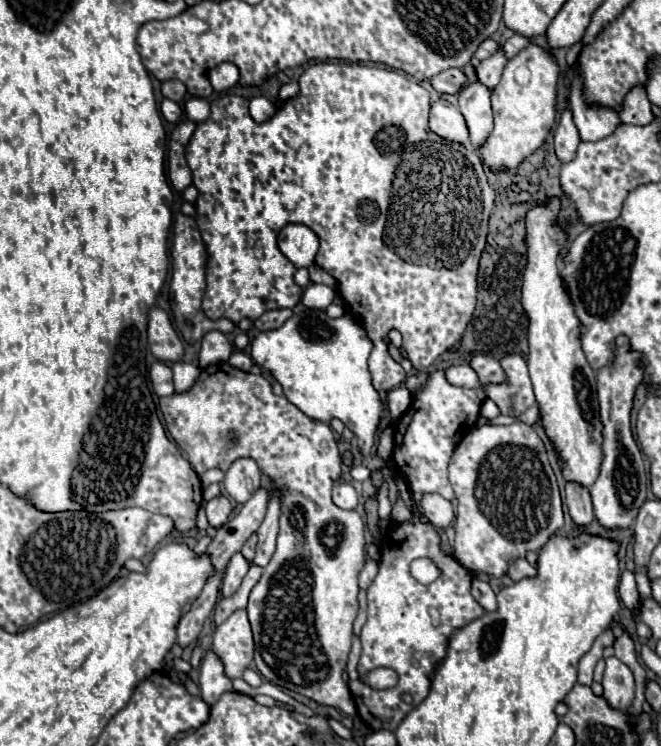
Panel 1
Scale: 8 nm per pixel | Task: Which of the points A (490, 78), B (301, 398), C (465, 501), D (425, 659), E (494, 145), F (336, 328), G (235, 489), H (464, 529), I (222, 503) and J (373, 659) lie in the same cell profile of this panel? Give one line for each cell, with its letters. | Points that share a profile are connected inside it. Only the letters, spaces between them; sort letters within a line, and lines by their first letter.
A
B F
C H
D J
E
G
I

